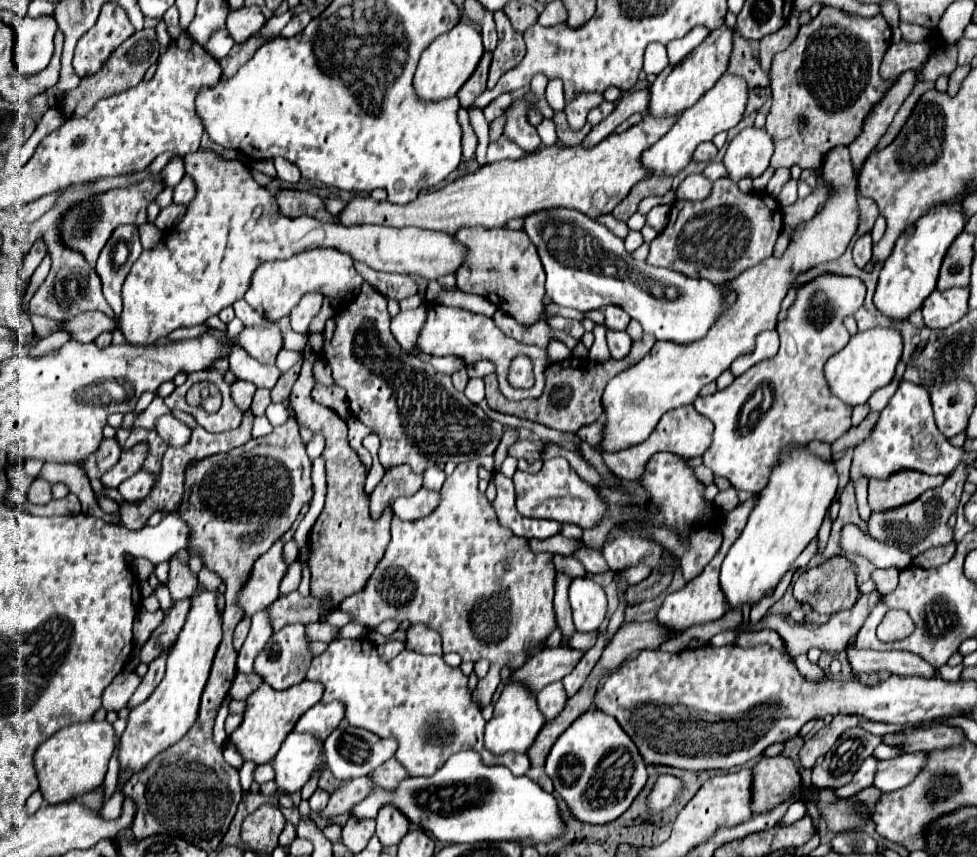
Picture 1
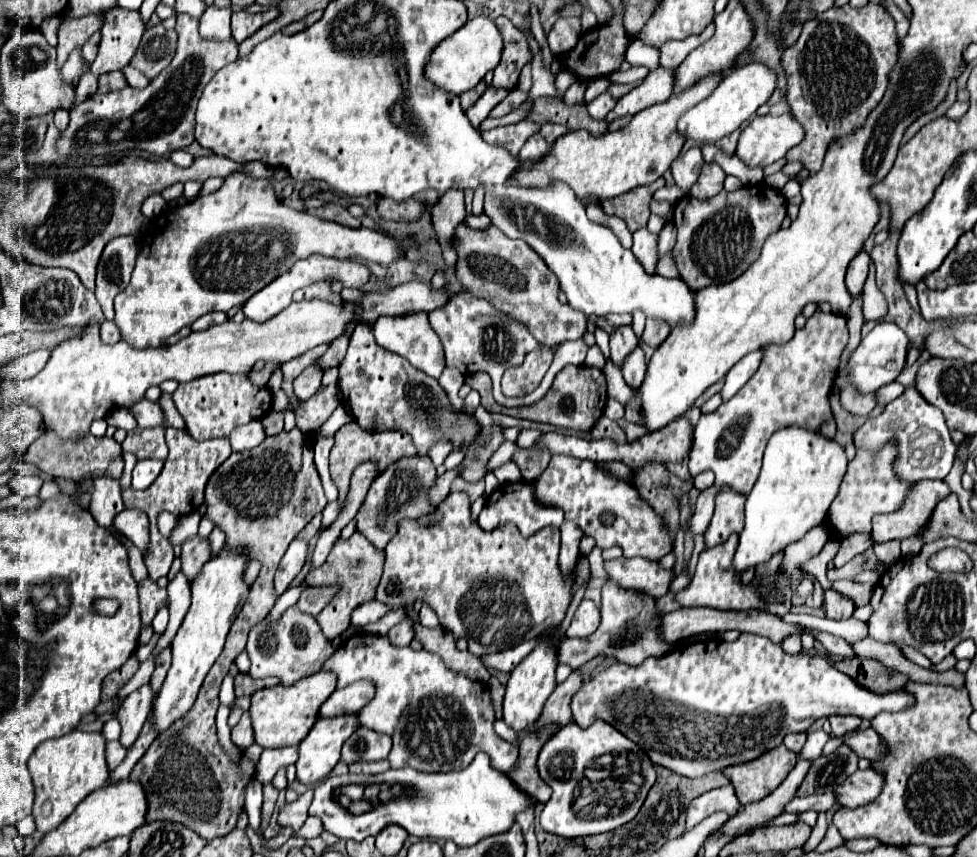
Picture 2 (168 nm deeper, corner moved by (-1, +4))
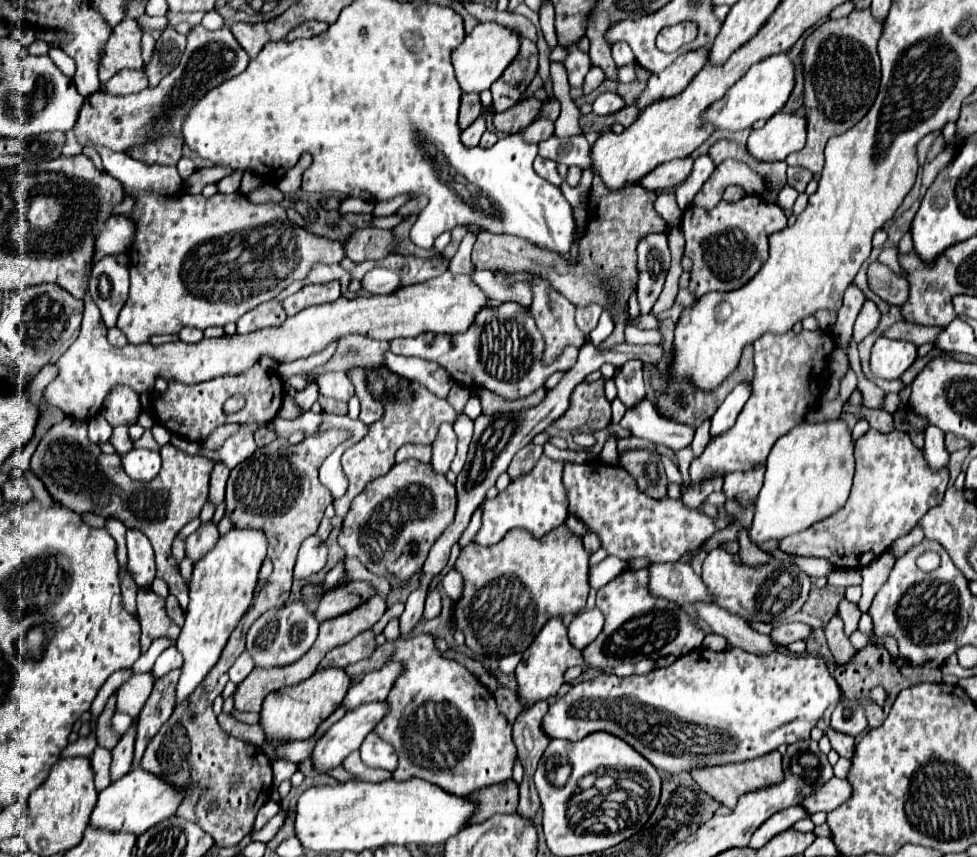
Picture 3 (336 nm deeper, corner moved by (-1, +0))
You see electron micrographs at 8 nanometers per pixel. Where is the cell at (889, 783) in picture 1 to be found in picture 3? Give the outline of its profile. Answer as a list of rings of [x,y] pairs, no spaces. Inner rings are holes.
[[[832,777],[828,783],[824,783],[812,795],[804,797],[800,801],[800,805],[804,807],[804,811],[808,815],[812,815],[816,811],[830,813],[830,811],[834,811],[834,807],[838,807],[840,803],[844,803],[848,797],[850,797],[850,785],[846,783],[846,779]]]

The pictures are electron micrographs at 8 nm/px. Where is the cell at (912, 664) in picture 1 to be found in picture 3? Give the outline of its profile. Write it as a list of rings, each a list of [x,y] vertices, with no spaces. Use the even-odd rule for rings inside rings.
[[[782,623],[782,625],[778,625],[778,627],[772,629],[770,639],[772,639],[774,645],[786,647],[792,641],[806,639],[810,633],[812,633],[812,627],[808,627],[804,623]]]

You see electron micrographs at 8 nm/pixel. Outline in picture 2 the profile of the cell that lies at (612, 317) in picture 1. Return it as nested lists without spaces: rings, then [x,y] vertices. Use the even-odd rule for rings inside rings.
[[[622,325],[622,327],[616,327],[612,333],[610,333],[610,357],[614,359],[614,365],[620,365],[622,359],[638,345],[638,337],[634,335],[632,327],[630,325]]]

